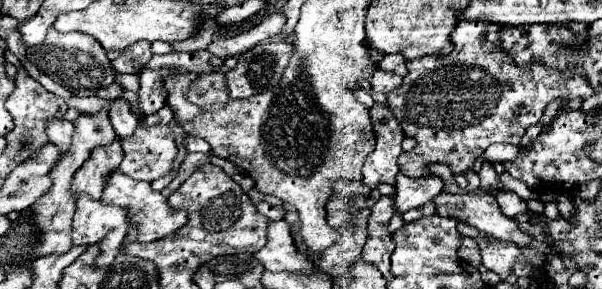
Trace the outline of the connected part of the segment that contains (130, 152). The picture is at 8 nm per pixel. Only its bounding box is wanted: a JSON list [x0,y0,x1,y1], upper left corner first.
[118,91,178,183]

